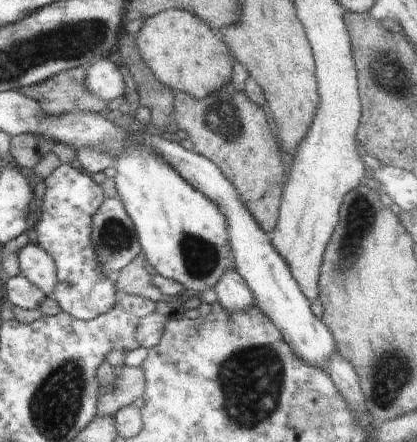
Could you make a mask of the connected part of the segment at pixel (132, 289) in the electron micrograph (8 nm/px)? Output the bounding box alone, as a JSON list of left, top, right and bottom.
[114,256,164,303]

